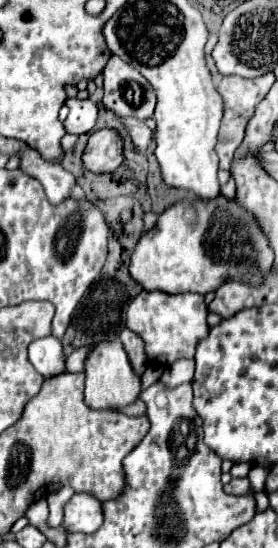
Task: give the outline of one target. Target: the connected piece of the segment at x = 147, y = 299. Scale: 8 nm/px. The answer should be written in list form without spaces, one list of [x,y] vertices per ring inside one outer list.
[[[142,291],[136,295],[128,307],[126,327],[136,331],[146,343],[146,355],[150,361],[160,365],[172,365],[178,359],[194,359],[196,345],[210,331],[208,327],[208,307],[198,293],[178,293],[168,295],[164,291]]]

